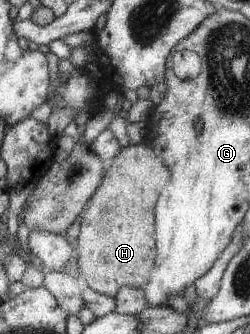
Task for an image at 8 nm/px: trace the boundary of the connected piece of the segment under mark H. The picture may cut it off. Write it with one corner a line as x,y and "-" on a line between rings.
146,142
122,147
106,164
102,182
81,212
74,247
77,271
92,290
114,297
120,287
142,289
148,282
157,251
152,210
170,176
167,166

